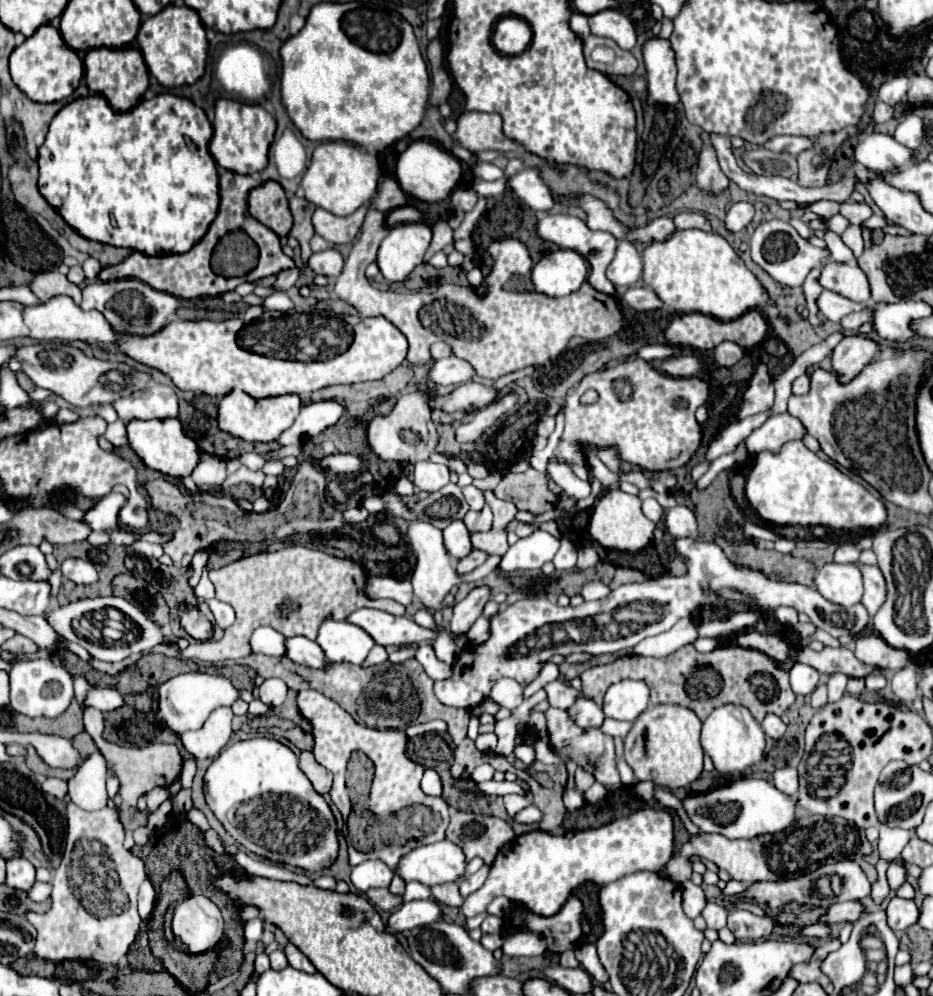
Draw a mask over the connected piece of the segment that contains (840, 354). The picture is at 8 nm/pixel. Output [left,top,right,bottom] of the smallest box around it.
[832,335,878,383]

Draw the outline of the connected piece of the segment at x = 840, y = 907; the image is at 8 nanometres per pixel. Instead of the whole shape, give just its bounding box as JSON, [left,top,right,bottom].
[824,901,866,923]

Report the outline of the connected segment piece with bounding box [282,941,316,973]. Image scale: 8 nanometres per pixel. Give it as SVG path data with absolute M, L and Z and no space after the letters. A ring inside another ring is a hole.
M288 941L288 943L282 947L282 951L284 951L284 955L286 955L286 959L288 959L288 963L290 963L292 967L296 967L296 969L300 969L300 971L306 971L306 973L316 973L316 969L314 969L314 965L310 963L310 959L308 959L292 941Z

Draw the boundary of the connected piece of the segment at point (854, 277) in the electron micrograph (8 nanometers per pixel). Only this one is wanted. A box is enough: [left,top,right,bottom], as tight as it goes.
[818,261,870,303]

